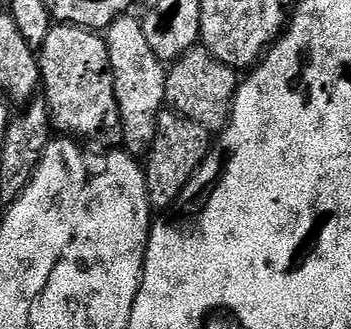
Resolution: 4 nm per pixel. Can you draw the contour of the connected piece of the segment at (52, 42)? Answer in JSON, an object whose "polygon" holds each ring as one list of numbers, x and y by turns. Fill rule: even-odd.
{"polygon":[[58,24,51,27,48,38,44,38,44,46,37,58,38,68,42,71,40,88,50,110,51,125,57,131,59,128,62,131,59,133,66,138,77,138,82,142,99,140,106,144,102,146,121,145,122,123,105,39,89,28]]}

